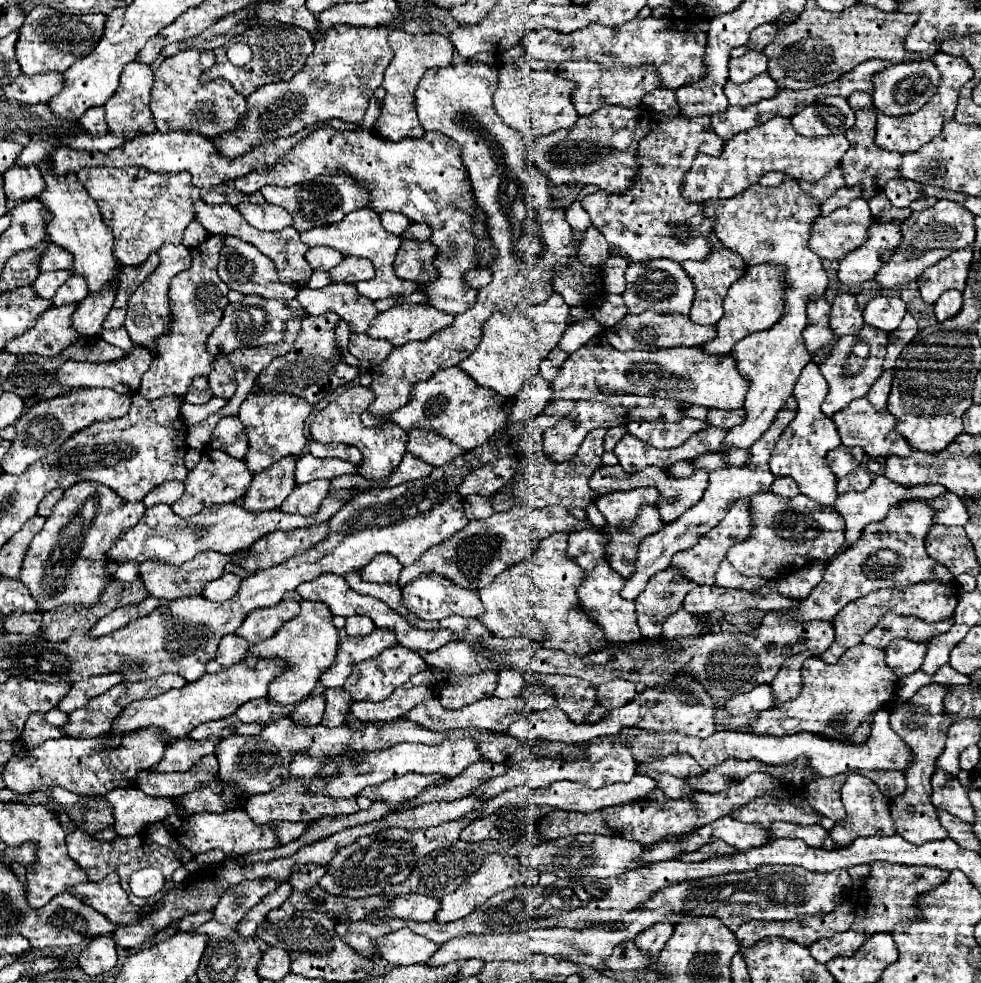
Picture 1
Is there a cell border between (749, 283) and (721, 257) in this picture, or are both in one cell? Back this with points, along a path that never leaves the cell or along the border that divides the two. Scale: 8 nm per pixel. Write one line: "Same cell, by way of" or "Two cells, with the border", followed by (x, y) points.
Two cells, with the border (715, 326), (720, 321), (720, 318), (724, 316), (723, 303), (728, 293), (728, 288), (746, 274), (747, 265)

